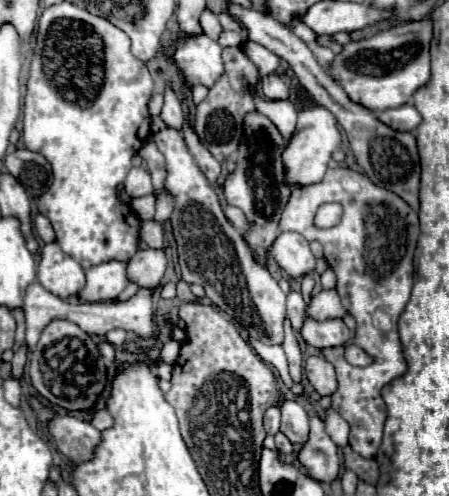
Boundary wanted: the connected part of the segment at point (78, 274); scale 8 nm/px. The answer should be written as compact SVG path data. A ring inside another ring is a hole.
M56 242L42 248L36 278L48 292L60 298L76 296L86 286L84 268L64 254Z

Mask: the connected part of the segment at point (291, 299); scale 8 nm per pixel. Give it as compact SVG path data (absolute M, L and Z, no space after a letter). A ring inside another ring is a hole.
M290 292L286 306L288 306L288 320L292 324L292 330L298 332L304 324L304 314L306 314L306 304L302 300L302 294L300 292Z

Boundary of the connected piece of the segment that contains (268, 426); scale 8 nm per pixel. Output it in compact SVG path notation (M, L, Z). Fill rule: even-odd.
M272 406L264 412L264 430L274 436L278 432L278 428L280 428L280 408Z

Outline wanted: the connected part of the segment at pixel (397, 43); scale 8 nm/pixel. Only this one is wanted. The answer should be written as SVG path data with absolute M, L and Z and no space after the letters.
M432 20L402 22L390 26L372 38L350 42L342 54L334 58L330 76L342 84L346 94L358 104L366 104L372 112L386 108L398 108L412 100L414 92L430 80L430 42L432 42Z

